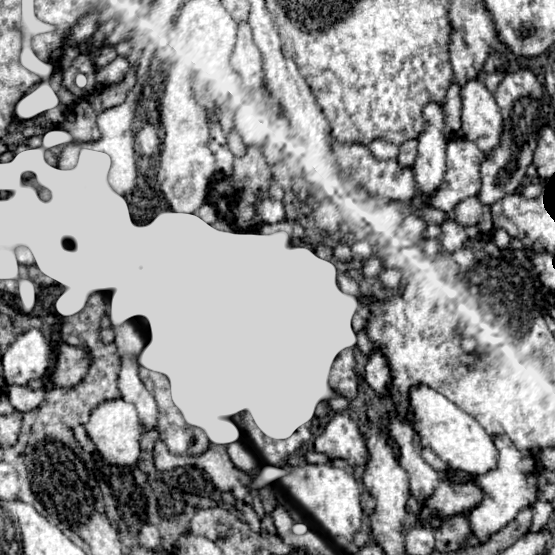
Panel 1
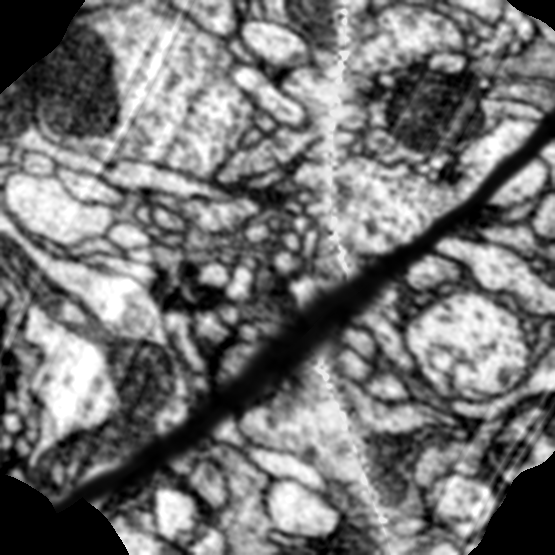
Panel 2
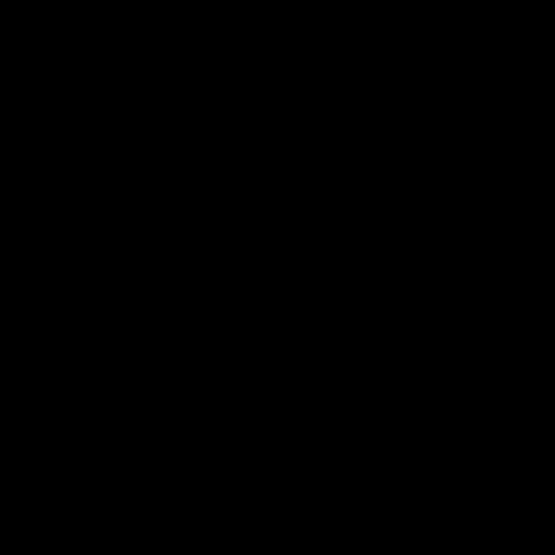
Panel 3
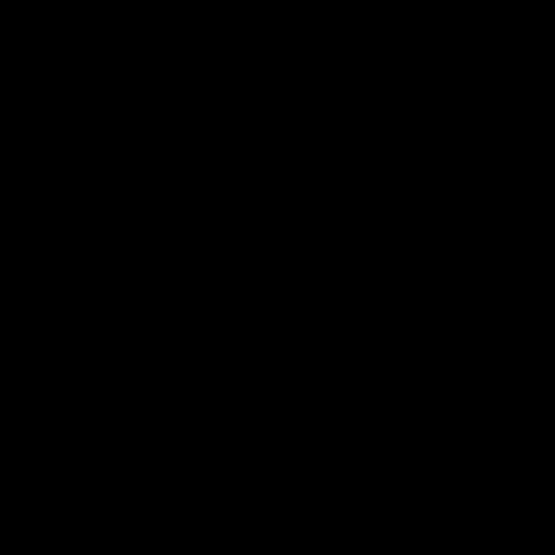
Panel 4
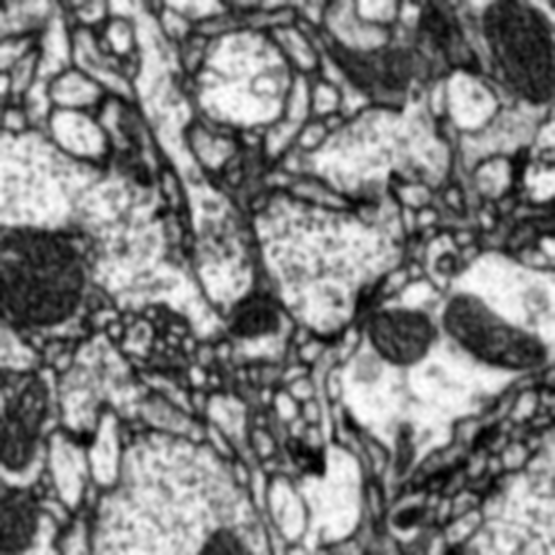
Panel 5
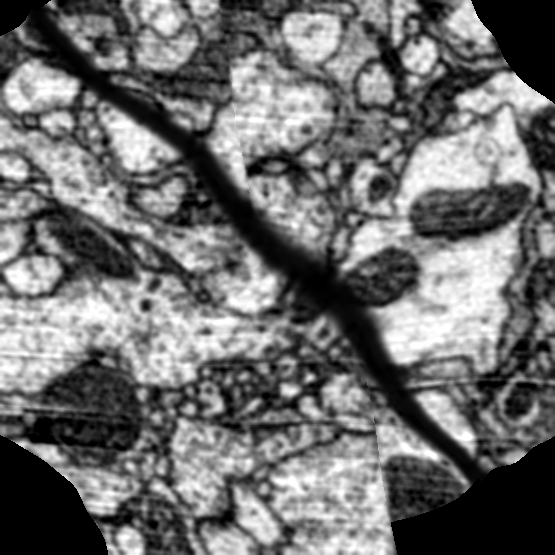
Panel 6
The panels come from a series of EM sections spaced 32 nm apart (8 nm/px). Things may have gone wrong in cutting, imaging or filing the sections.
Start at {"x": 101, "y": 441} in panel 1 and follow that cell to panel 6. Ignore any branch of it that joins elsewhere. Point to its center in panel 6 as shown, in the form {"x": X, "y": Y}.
{"x": 312, "y": 36}

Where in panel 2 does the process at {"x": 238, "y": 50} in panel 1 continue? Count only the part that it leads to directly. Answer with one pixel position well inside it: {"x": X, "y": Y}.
{"x": 86, "y": 187}

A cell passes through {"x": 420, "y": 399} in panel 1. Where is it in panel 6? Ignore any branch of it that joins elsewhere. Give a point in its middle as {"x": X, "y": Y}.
{"x": 32, "y": 275}

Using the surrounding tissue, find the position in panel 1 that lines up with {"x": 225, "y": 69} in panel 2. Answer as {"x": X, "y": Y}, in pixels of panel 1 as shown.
{"x": 428, "y": 90}

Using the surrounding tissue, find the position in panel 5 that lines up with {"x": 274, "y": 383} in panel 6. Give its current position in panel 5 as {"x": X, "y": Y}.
{"x": 189, "y": 364}

